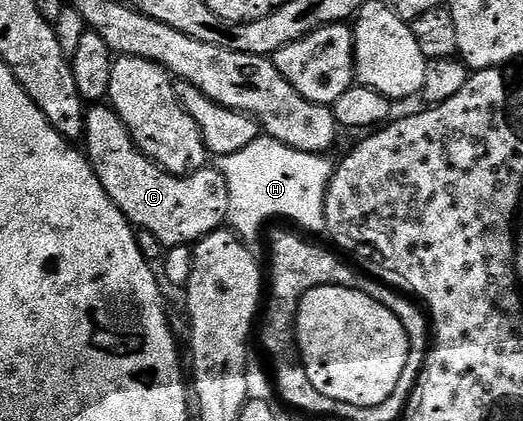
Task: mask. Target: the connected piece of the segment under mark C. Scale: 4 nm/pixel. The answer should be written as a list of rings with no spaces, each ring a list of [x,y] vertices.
[[[108,105],[88,107],[83,150],[95,176],[99,176],[99,184],[103,184],[107,196],[111,196],[129,225],[151,232],[163,247],[192,247],[226,225],[230,197],[224,176],[214,168],[193,174],[168,174],[137,149],[123,120]]]

